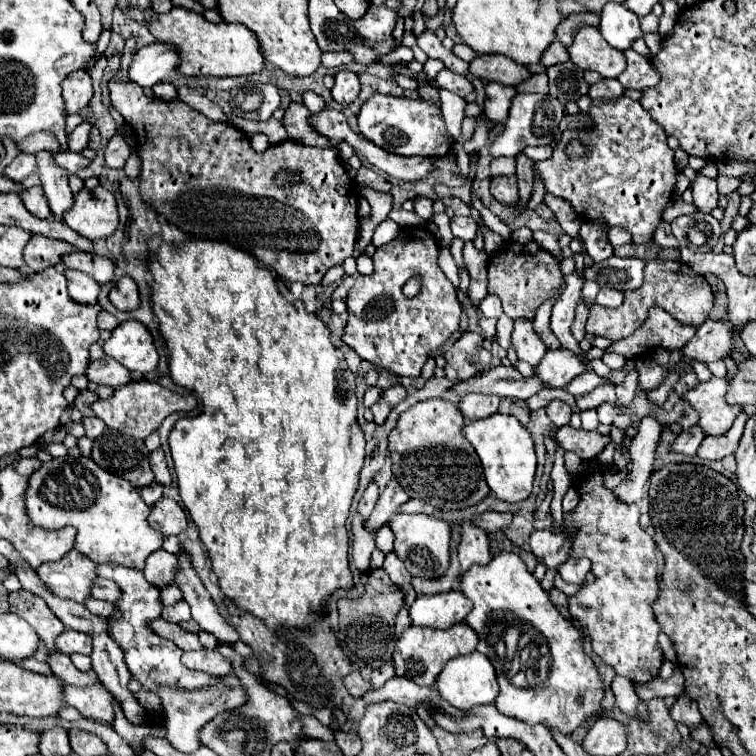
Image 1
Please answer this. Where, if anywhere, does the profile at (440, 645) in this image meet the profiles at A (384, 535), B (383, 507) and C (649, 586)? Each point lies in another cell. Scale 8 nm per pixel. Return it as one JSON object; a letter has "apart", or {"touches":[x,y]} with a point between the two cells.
{"A":"apart","B":"apart","C":"apart"}

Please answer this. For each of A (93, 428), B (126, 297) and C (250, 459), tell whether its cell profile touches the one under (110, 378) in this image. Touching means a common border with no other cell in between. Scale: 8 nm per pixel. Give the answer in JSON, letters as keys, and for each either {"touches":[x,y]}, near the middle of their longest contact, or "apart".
{"A":"apart","B":"apart","C":"apart"}

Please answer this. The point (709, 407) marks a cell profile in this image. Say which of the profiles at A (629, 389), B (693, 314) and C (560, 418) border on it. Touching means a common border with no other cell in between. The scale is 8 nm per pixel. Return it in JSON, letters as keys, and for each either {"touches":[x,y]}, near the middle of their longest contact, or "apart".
{"A":"apart","B":"apart","C":"apart"}

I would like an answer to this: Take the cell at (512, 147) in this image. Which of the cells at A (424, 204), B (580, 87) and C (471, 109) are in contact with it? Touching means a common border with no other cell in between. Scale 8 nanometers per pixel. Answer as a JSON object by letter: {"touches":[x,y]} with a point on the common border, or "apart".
{"A":"apart","B":{"touches":[556,98]},"C":"apart"}

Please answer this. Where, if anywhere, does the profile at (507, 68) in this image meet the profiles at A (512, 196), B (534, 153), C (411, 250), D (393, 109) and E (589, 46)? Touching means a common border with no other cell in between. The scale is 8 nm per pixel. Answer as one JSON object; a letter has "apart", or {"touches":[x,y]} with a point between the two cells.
{"A":"apart","B":"apart","C":"apart","D":"apart","E":"apart"}

